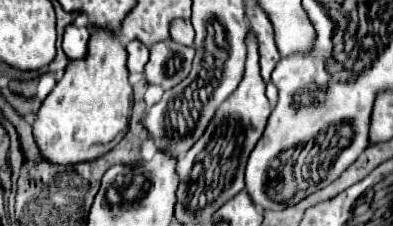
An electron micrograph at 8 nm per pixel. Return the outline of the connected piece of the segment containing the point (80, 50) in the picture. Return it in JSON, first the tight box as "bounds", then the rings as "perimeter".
{"bounds":[62,24,88,60],"perimeter":[[[68,24],[64,28],[62,36],[62,50],[70,60],[78,60],[86,56],[86,42],[88,42],[88,28],[78,28],[74,24]]]}

